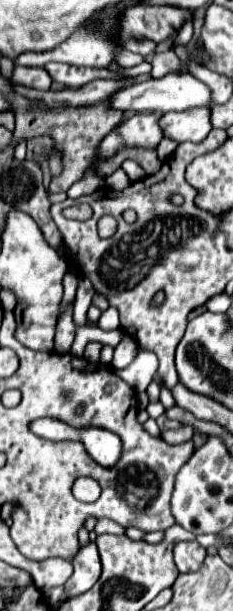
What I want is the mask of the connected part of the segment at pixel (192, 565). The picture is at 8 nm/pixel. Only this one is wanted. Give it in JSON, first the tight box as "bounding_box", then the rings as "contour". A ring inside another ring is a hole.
{"bounding_box":[173,541,207,572],"contour":[[[181,541],[173,548],[174,562],[179,572],[199,571],[207,550],[196,541]]]}

